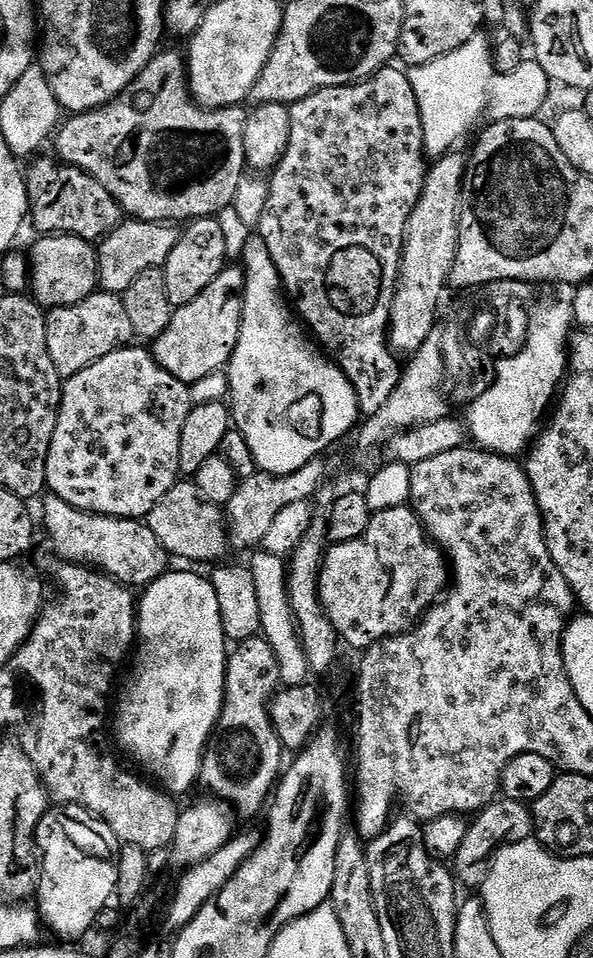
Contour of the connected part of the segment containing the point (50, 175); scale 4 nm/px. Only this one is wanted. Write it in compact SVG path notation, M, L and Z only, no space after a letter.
M41 155L41 160L33 159L32 165L27 165L24 181L28 191L28 216L30 224L37 228L37 233L51 234L53 236L77 236L83 240L99 242L104 237L109 236L122 222L122 209L115 196L110 194L102 182L98 182L89 172L83 172L80 168L75 168L73 164L66 164L51 155Z

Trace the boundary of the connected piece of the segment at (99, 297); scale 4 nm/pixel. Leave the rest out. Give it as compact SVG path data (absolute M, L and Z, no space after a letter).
M97 290L82 302L65 308L53 308L47 313L46 346L50 350L50 362L61 378L67 378L86 370L98 358L106 358L114 350L133 343L130 318L126 318L126 306L115 292Z

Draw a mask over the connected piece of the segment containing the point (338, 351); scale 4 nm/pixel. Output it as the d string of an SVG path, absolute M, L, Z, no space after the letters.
M389 66L381 68L370 78L359 80L356 84L318 90L302 98L297 104L291 105L288 113L290 114L290 142L286 146L286 154L272 169L270 179L267 181L269 197L266 198L266 206L258 225L258 234L270 250L270 258L274 258L274 266L278 270L280 282L284 285L291 307L306 325L315 343L344 371L345 378L352 383L352 388L356 391L360 415L367 418L385 408L390 394L394 394L394 390L400 385L402 364L396 361L399 359L394 355L388 343L388 311L400 279L400 253L404 250L406 222L414 206L418 206L418 198L422 194L426 175L424 127L418 110L418 102L408 81L408 72L404 70L399 72L396 66Z

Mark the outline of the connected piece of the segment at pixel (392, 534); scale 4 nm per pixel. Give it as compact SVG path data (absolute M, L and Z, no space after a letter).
M411 506L391 508L375 513L370 526L366 526L366 534L354 538L354 542L333 544L325 551L320 567L320 604L337 637L350 647L363 650L388 636L400 636L415 628L425 611L441 599L449 584L450 566L446 557L429 540L416 511Z

